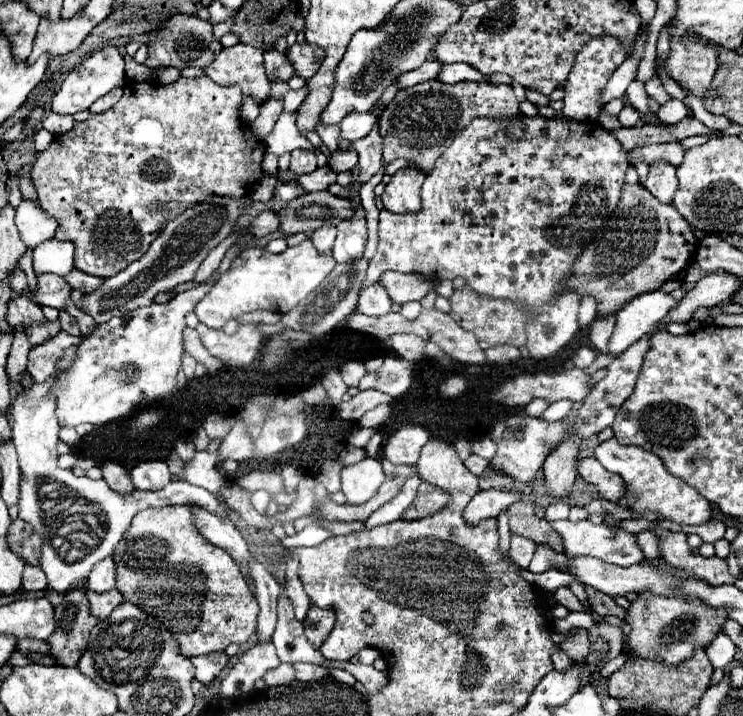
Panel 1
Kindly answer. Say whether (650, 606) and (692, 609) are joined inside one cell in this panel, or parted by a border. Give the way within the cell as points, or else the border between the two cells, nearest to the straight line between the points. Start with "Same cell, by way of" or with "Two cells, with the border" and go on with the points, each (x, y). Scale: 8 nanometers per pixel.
Same cell, by way of (671, 606)

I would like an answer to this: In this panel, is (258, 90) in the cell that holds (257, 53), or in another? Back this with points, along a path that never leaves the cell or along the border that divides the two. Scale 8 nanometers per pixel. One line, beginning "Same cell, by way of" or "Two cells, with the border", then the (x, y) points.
Same cell, by way of (251, 72), (260, 81)

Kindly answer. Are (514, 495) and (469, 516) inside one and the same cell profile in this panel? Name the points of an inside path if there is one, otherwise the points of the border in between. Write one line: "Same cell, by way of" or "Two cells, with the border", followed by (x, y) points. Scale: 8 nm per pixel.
Same cell, by way of (495, 507)

